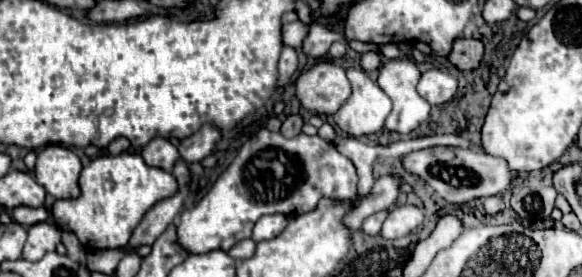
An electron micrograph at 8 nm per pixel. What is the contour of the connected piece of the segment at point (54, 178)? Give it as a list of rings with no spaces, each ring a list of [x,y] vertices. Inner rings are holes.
[[[50,144],[38,154],[36,182],[58,200],[80,196],[78,186],[80,172],[82,172],[80,158],[64,146]]]

